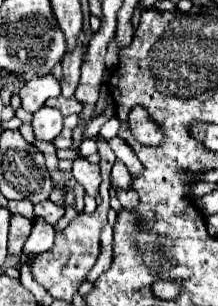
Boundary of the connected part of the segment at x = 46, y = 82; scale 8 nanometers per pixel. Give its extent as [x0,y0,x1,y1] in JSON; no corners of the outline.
[20,75,60,113]

